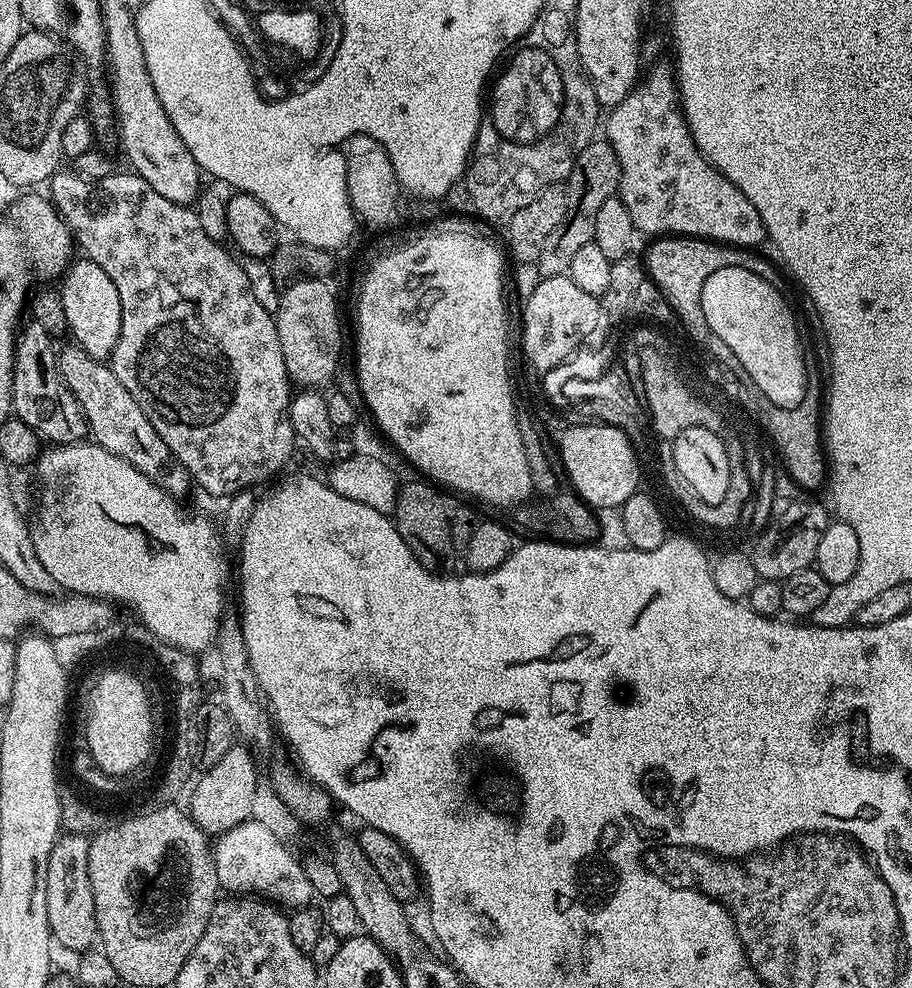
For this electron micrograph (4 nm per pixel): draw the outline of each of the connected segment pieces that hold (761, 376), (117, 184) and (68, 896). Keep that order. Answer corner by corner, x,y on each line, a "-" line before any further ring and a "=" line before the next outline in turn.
726,266
722,270
714,270
714,274
710,274
710,278
706,278
706,282
702,286
702,309
703,313
706,314
706,320
709,323
712,336
715,337
725,349
727,349
732,359
739,364
740,368
746,370
746,374
750,376
750,381
753,383
753,386
759,395
761,397
764,396
770,398
770,402
772,402
774,406
792,408
798,406
799,403
802,402
806,396
807,390
806,367
803,361
803,348
800,345
800,335
802,332
800,328
796,329
796,316
792,313
791,306
784,301
783,294
780,293
776,287
777,285
773,283
773,281
763,280
763,278
751,268
=
57,170
50,181
52,205
60,212
61,218
72,232
73,241
78,245
79,251
81,248
84,251
81,253
87,259
98,262
98,266
106,270
110,282
114,282
115,288
118,289
118,302
122,302
122,330
118,334
118,342
110,357
111,370
118,378
118,382
122,382
122,386
130,390
134,402
142,406
142,414
150,418
150,426
154,426
162,442
170,446
174,458
188,472
195,487
197,484
202,491
209,492
212,496
222,496
222,498
229,498
244,488
255,489
256,484
270,479
275,472
283,470
284,463
292,456
292,447
297,447
298,444
296,431
292,429
290,418
294,392
290,387
286,362
282,358
282,346
278,342
275,315
266,311
265,307
254,298
250,281
244,273
243,263
239,259
236,261
223,248
225,245
221,241
210,238
210,234
206,234
195,207
170,202
170,198
162,198
162,194
157,194
135,172
123,171
117,171
101,180
90,181
82,178
77,172
=
61,834
56,837
56,845
48,855
46,870
46,910
48,911
48,931
53,941
75,954
83,954
97,943
96,915
94,914
94,894
90,890
90,866
88,865
87,835

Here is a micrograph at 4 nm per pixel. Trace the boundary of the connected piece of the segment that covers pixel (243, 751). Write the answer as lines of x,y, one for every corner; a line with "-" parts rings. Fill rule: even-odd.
233,746
197,779
190,793
192,821
209,837
217,838
232,827
253,819
256,808
256,760
247,747

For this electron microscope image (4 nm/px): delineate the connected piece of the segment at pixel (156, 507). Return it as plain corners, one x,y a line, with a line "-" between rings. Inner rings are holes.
73,442
59,446
48,446
41,451
35,461
34,469
40,475
40,501
36,504
36,521
31,521
32,541
42,566
46,566
50,578
65,593
78,596
91,596
93,600
107,600
113,605
125,604
136,611
141,625
148,628
158,641
164,641
172,647
178,647
184,652
201,654
213,647
216,632
220,626
221,617
226,611
224,604
224,583
228,580
228,564
224,561
225,541
221,533
204,516
195,516
192,512
180,512
181,501
175,496
169,496
165,488
159,488
149,476
142,474
130,462
118,458
118,454
110,454
101,444
95,442

